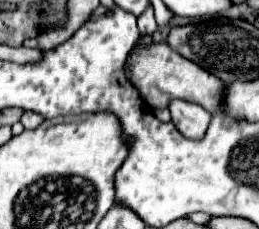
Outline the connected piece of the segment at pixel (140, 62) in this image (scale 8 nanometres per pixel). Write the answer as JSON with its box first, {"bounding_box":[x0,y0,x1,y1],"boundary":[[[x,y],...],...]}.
{"bounding_box":[126,42,224,114],"boundary":[[[152,42],[148,46],[134,48],[126,60],[126,78],[130,82],[134,80],[134,88],[140,92],[142,100],[152,110],[166,108],[166,104],[174,98],[182,98],[182,100],[186,98],[190,102],[204,106],[210,114],[216,114],[216,112],[224,114],[224,106],[218,100],[222,96],[224,82],[220,82],[214,74],[206,72],[204,68],[194,64],[192,60],[180,56],[166,42]]]}

